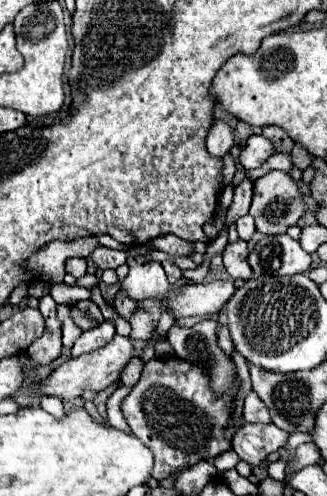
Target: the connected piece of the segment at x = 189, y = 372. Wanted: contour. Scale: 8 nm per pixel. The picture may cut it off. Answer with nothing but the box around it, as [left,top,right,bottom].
[121,358,233,480]

